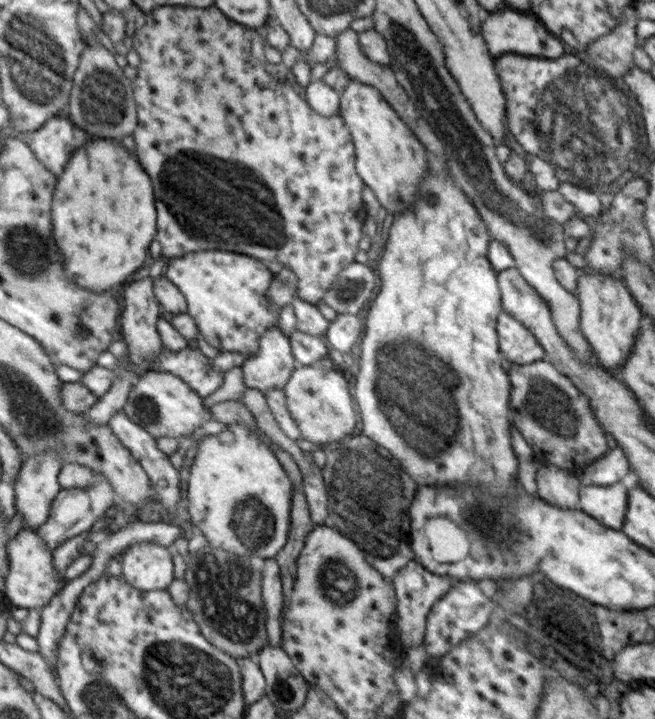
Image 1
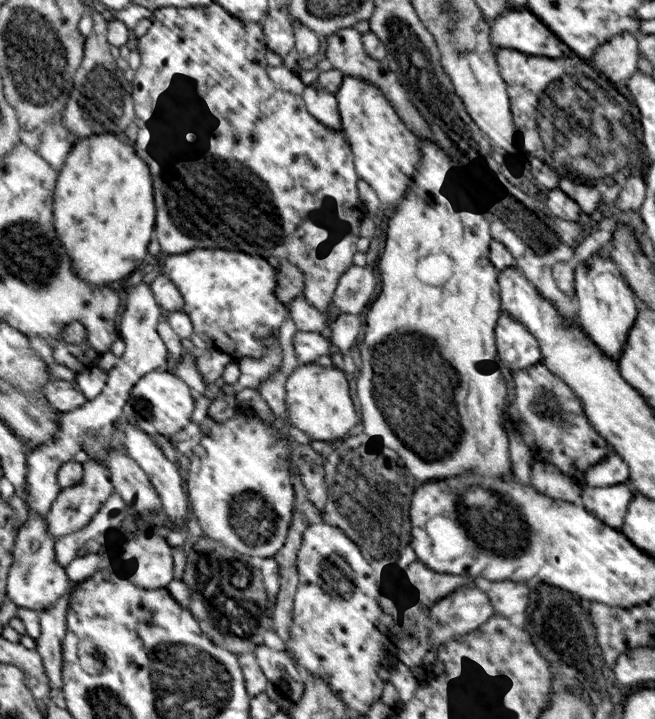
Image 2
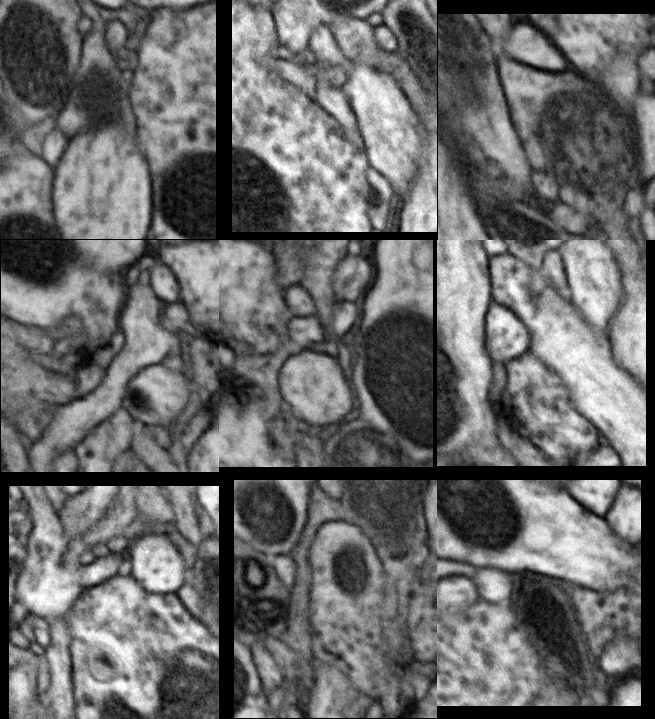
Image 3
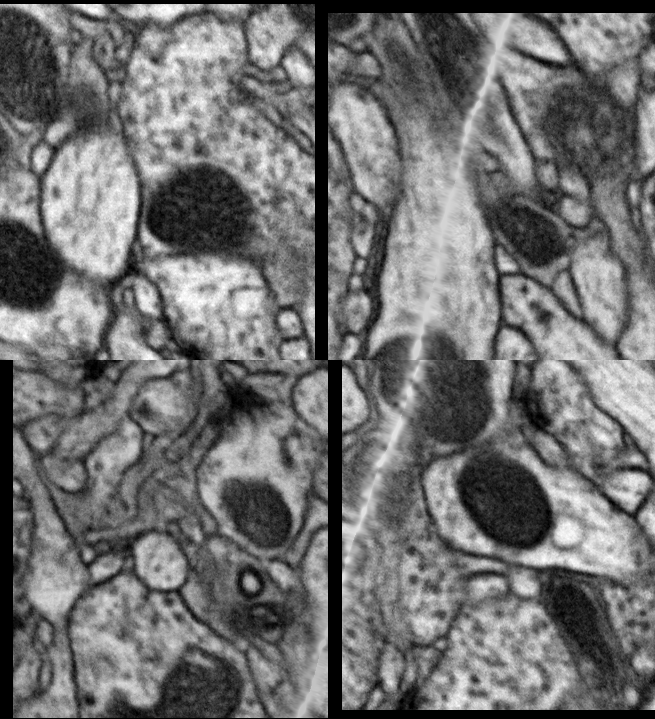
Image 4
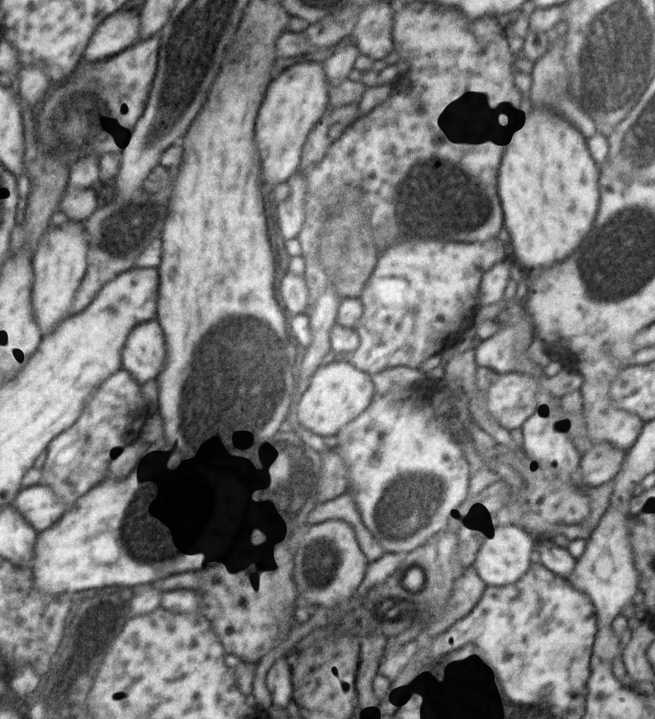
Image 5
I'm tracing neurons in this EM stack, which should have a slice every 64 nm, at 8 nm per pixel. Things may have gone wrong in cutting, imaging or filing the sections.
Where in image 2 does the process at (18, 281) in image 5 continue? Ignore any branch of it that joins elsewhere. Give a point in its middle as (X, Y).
(652, 363)

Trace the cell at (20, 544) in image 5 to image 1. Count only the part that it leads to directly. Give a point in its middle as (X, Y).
(646, 521)

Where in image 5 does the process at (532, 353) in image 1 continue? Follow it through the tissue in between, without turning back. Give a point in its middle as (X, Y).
(144, 357)

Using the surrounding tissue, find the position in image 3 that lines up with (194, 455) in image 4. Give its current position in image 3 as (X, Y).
(184, 442)

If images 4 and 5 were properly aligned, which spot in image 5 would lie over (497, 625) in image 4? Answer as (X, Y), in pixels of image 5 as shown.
(173, 641)

